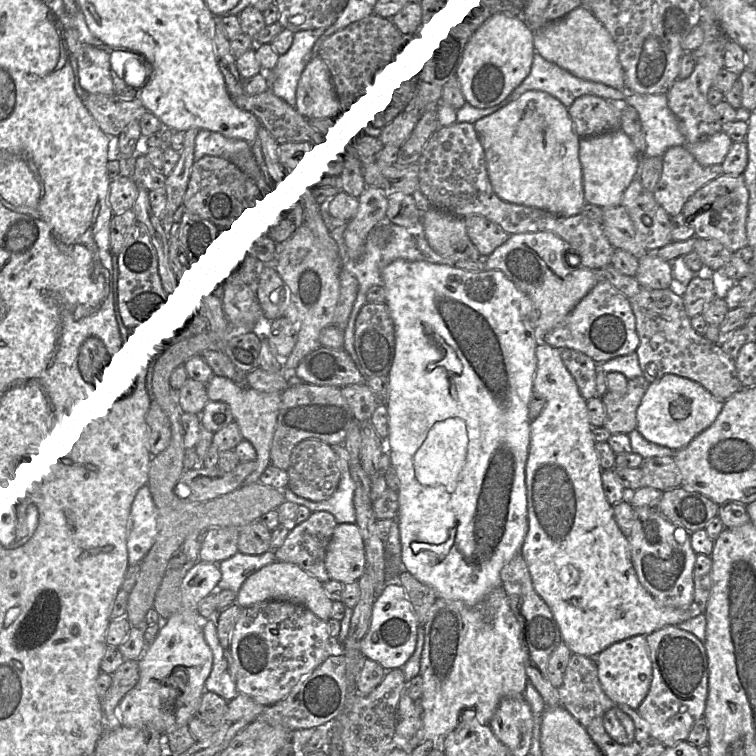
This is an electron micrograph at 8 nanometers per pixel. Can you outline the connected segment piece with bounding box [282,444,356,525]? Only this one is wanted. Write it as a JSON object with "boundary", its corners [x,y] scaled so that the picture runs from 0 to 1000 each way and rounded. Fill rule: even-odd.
{"boundary":[[[455,587],[439,590],[448,610],[451,632],[446,648],[431,663],[413,664],[406,660],[394,657],[381,644],[374,647],[378,663],[392,668],[399,668],[411,677],[430,676],[439,680],[447,693],[460,692],[470,693],[470,675],[467,657],[470,651],[470,639],[463,628],[462,601]]]}

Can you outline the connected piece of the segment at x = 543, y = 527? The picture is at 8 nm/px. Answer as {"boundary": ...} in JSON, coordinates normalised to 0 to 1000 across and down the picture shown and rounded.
{"boundary":[[[714,452],[709,460],[710,489],[705,504],[705,516],[721,526],[721,538],[716,548],[701,560],[700,598],[694,618],[694,642],[697,648],[697,687],[698,700],[689,725],[689,734],[693,738],[702,766],[710,786],[728,804],[742,837],[743,849],[758,865],[771,866],[779,870],[788,870],[794,862],[821,847],[857,839],[885,827],[898,827],[926,811],[921,800],[910,804],[892,804],[872,799],[847,771],[841,755],[836,747],[833,724],[829,710],[821,704],[812,685],[811,668],[808,668],[798,648],[796,623],[791,599],[787,594],[787,583],[783,577],[784,565],[780,561],[775,529],[767,521],[761,501],[749,487],[743,474],[742,463]]]}

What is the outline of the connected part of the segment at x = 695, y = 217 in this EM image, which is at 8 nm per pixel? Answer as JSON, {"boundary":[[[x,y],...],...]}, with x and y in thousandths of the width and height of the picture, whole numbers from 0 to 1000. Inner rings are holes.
{"boundary":[[[955,229],[913,261],[902,276],[902,283],[922,315],[947,316],[971,335],[989,324],[987,307],[989,265],[991,253],[983,230],[966,233]]]}

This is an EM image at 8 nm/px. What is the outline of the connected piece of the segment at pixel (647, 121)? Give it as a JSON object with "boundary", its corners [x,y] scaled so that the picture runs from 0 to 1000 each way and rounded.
{"boundary":[[[829,123],[825,136],[837,140],[845,151],[854,188],[851,208],[876,208],[886,194],[906,193],[906,180],[884,140],[881,123]]]}

